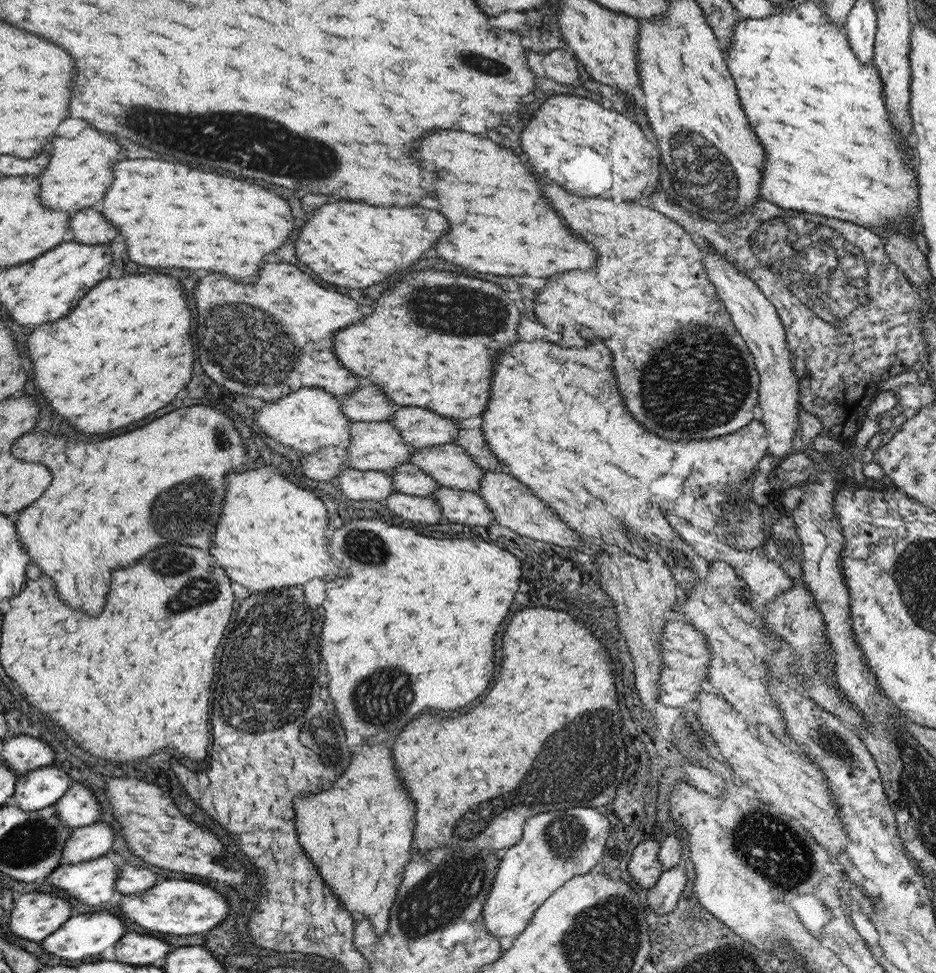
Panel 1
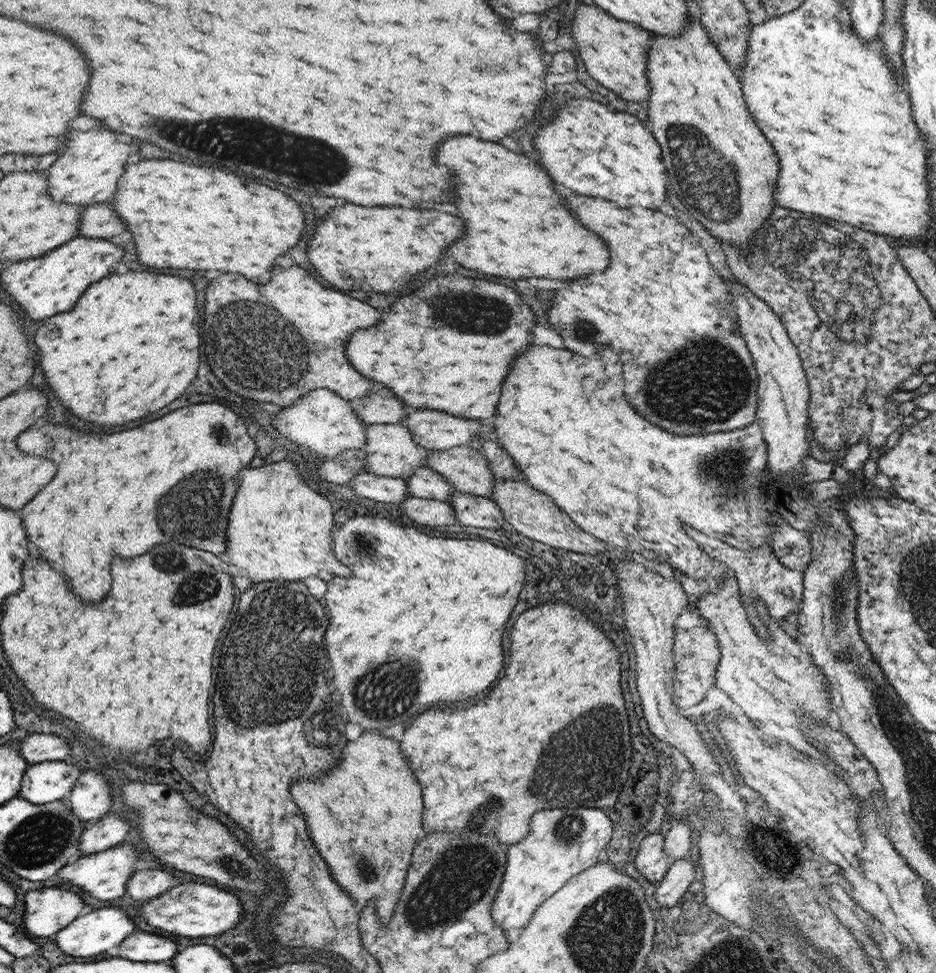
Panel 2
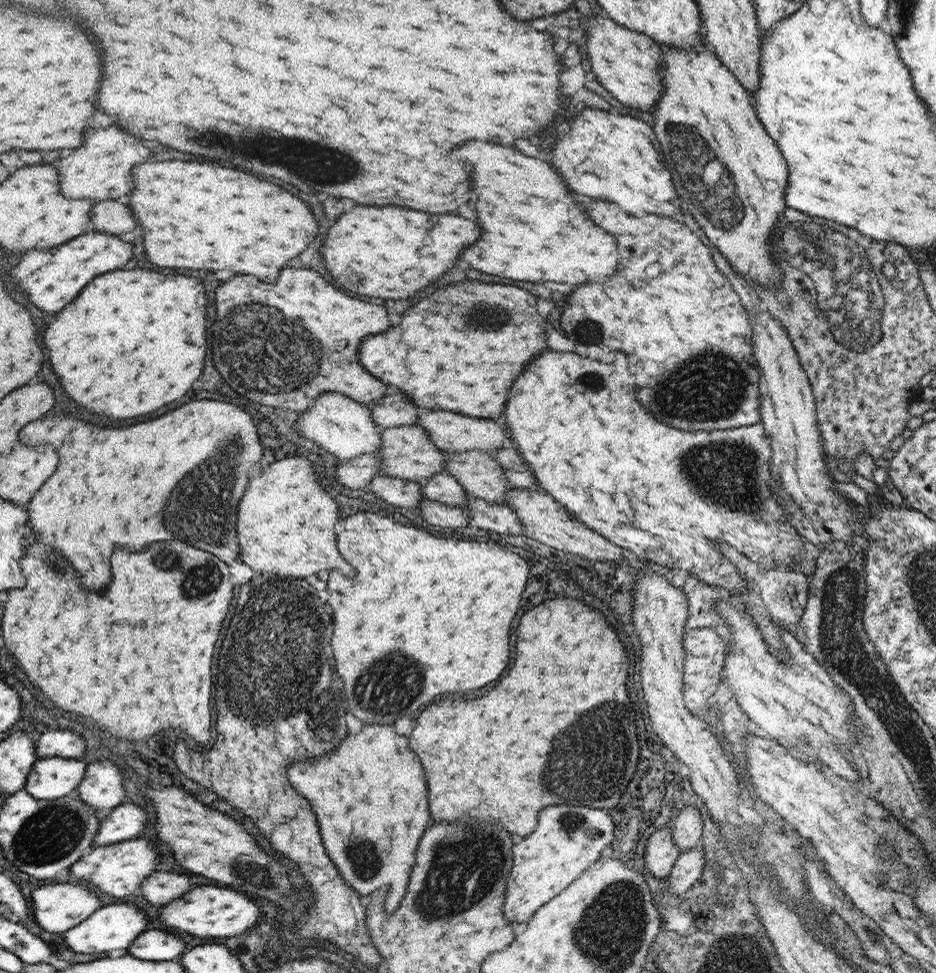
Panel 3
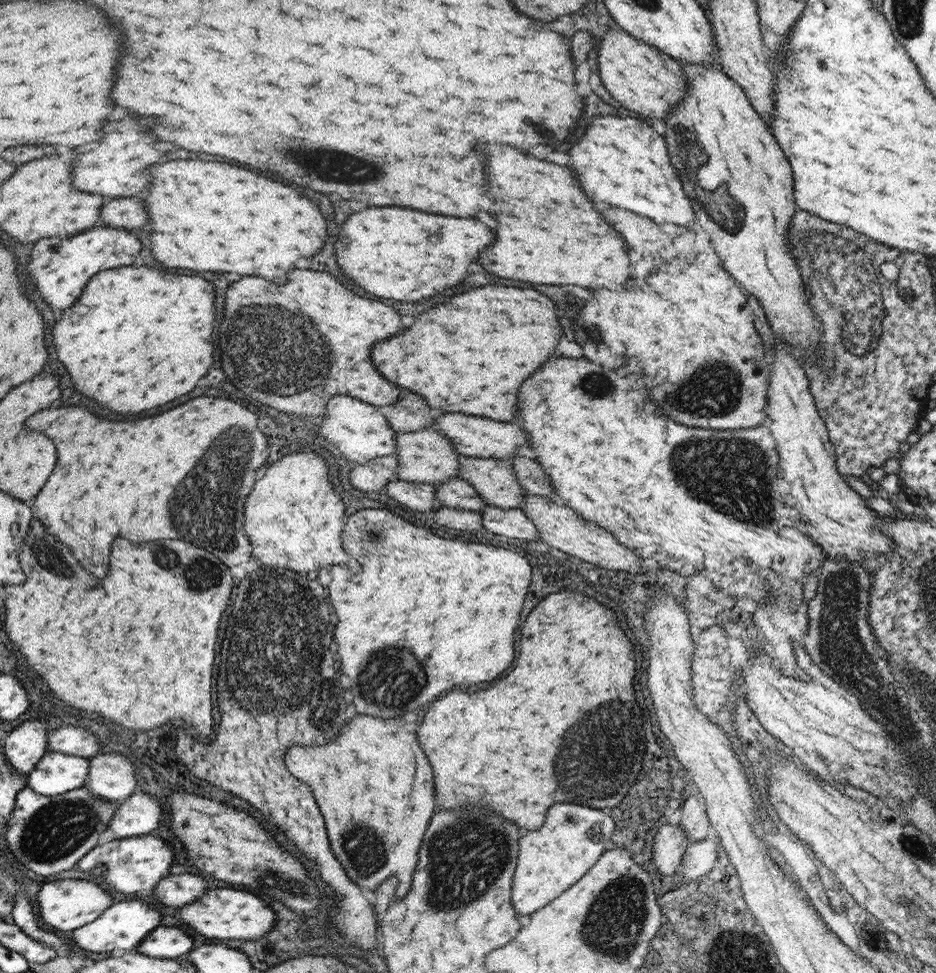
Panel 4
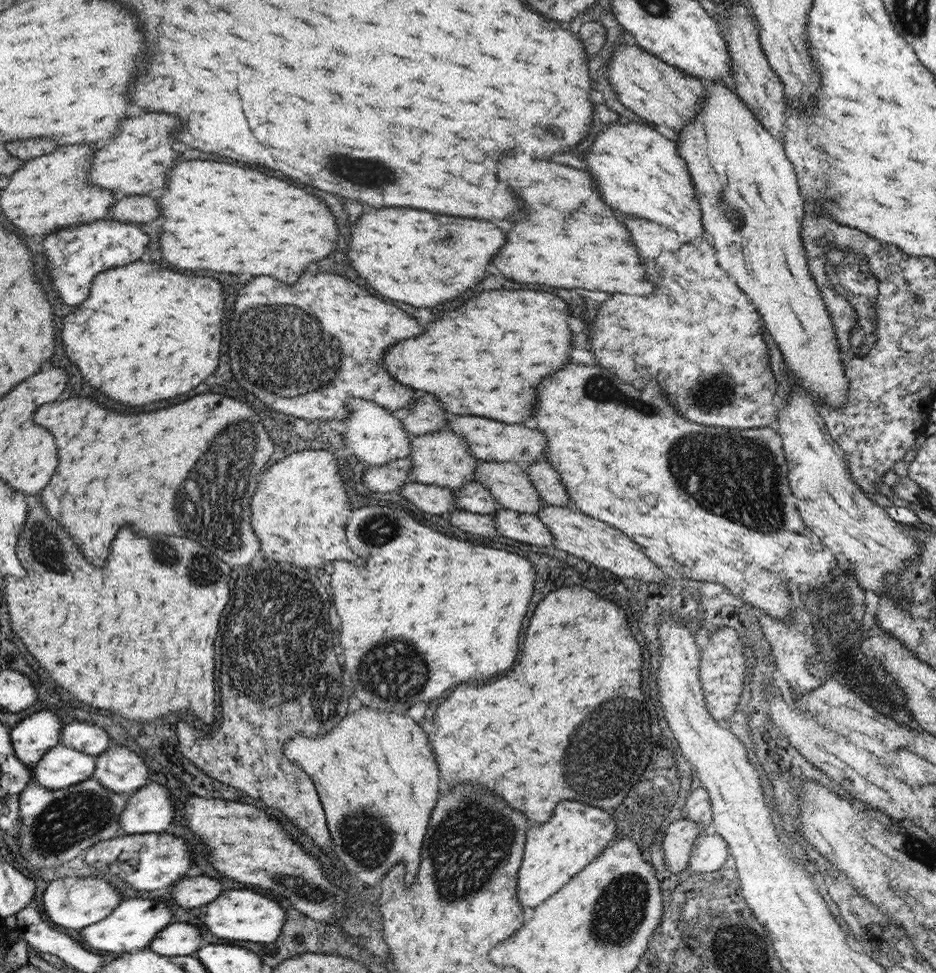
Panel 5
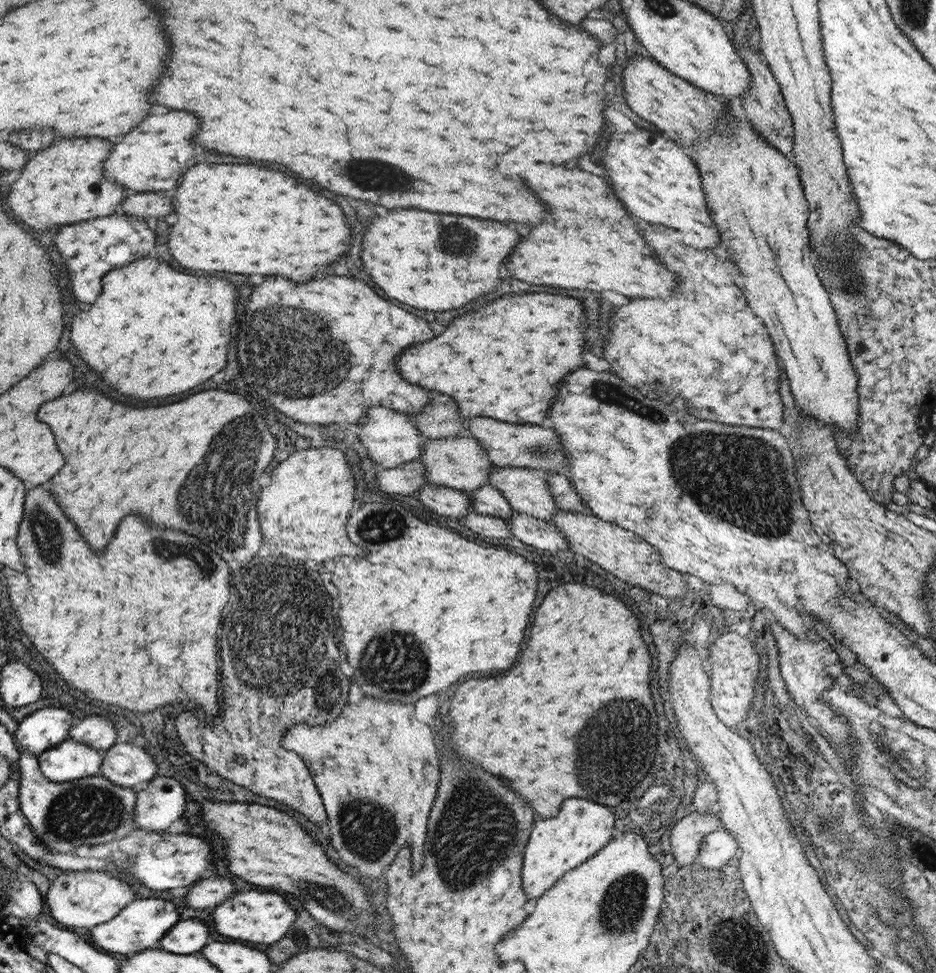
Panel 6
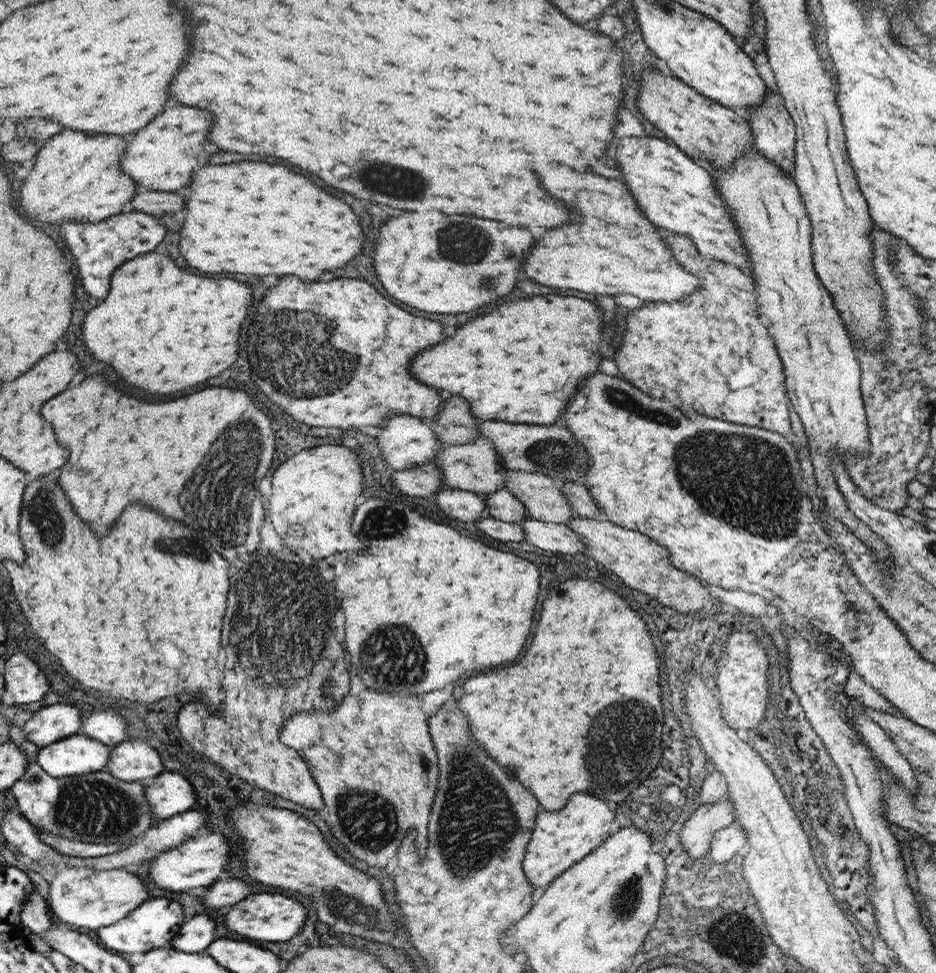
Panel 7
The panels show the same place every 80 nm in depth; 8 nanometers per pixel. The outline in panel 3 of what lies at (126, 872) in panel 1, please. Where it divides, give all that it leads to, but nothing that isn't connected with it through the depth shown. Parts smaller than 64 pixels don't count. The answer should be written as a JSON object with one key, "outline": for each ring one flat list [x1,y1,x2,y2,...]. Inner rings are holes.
{"outline":[[156,870,142,881,140,890,148,902,162,906,184,897,192,889,192,886,196,887,197,885,193,885,192,880,186,875]]}

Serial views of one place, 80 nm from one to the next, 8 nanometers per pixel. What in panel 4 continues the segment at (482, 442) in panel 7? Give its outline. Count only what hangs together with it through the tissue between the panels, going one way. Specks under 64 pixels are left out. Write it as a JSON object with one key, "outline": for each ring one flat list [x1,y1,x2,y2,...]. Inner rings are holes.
{"outline":[[432,428,413,430,412,432,397,432,396,437,396,451,394,456,397,458,397,478,406,482,415,482,422,484,438,485,443,482,451,480,451,478,459,478,461,470,459,461,459,452,452,446,451,440,442,435,440,431,436,431]]}

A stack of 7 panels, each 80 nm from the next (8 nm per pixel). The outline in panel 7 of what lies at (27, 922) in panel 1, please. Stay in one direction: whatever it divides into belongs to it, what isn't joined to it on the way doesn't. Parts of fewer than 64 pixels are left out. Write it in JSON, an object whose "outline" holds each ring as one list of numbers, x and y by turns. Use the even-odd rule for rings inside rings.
{"outline":[[64,866,57,868,56,878,50,882,51,910,58,920,66,922,72,929,86,928,98,931,123,920,142,903,150,900,144,880,125,869,96,870,96,867]]}

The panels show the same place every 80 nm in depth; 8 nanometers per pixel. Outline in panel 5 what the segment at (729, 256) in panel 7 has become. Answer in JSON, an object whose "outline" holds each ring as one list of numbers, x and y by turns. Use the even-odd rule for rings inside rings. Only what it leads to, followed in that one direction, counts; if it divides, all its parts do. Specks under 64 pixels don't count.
{"outline":[[634,122,628,126,608,126,608,130,600,132,600,136,594,140,586,162,590,174,600,178,600,190,604,190,604,198,608,198,616,210,681,230,686,242,707,233,702,206,696,198,687,162,680,157,676,142,652,127]]}

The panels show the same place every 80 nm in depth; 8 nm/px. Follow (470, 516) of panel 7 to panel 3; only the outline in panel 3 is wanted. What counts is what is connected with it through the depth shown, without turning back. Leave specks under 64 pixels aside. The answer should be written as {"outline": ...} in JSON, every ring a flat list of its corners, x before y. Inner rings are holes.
{"outline":[[384,474,375,476,368,490,382,500,393,506,402,507,406,511,414,511,416,506,426,499,417,481,389,477]]}

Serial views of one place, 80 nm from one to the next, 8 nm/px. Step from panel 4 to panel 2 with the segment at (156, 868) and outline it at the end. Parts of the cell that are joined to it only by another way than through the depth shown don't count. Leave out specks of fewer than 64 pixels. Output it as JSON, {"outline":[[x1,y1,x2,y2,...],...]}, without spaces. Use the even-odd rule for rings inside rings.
{"outline":[[120,843,108,850,81,856,76,863,64,866,58,876,72,886,76,886,78,890,81,888,95,900,100,898,102,902,106,902,106,900,116,900,120,896,126,896,126,883,136,873,137,861,140,860,142,860,142,853,136,852,136,846]]}

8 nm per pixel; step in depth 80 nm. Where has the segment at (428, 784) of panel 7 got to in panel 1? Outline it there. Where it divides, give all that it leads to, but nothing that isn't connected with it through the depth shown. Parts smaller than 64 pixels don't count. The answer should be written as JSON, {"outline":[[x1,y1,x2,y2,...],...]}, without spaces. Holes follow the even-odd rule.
{"outline":[[364,744,356,748,356,758,352,758,350,770,340,774,340,780,324,792,304,793,294,798,297,816,297,831,301,847,316,866,320,878,332,891,332,896,340,900,342,908,348,909,354,919,369,918,378,938,384,937,389,925,389,917,399,887,403,882,404,868,410,860,416,806,396,774,392,748,384,744]]}

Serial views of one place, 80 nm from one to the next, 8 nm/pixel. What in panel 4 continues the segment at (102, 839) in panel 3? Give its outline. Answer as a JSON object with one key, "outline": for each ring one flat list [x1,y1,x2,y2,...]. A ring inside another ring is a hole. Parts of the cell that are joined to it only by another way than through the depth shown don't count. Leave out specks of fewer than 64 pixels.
{"outline":[[146,792,132,793,118,806,112,817,110,832,114,832,116,839,132,840,133,837,149,835,164,818,162,804,156,796]]}

